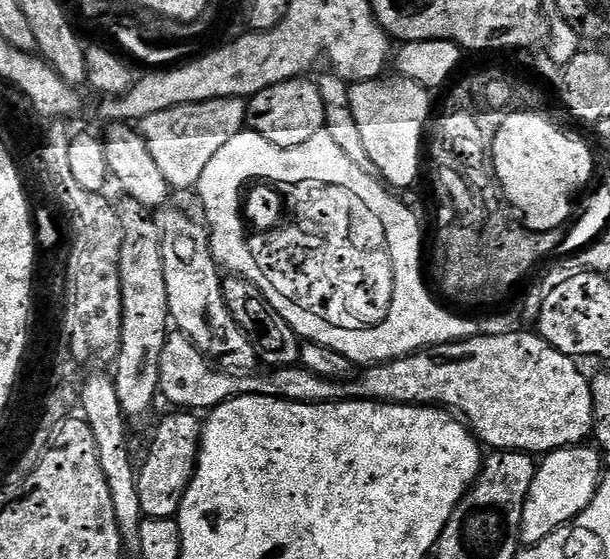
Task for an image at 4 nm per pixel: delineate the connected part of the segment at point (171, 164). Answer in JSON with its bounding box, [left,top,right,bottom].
[140,98,245,191]

